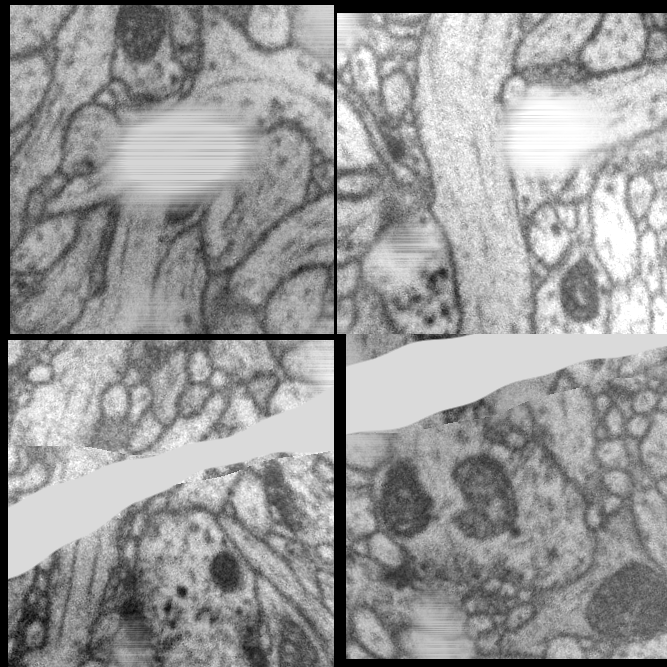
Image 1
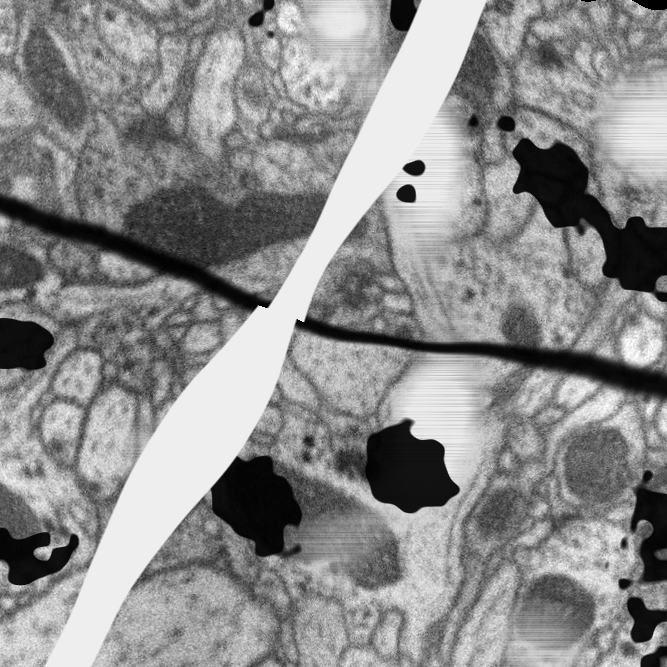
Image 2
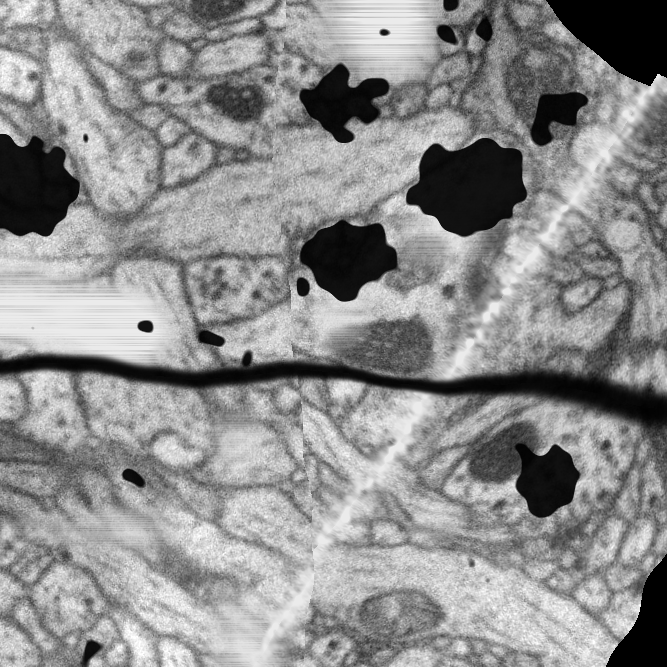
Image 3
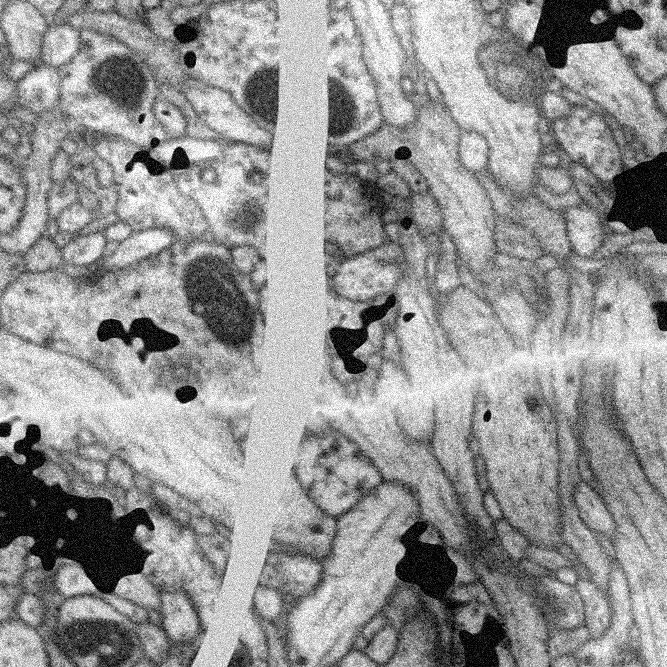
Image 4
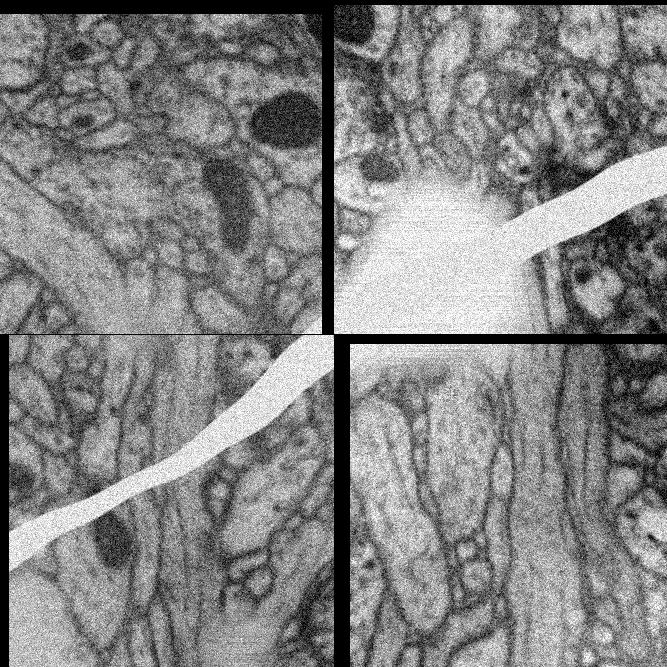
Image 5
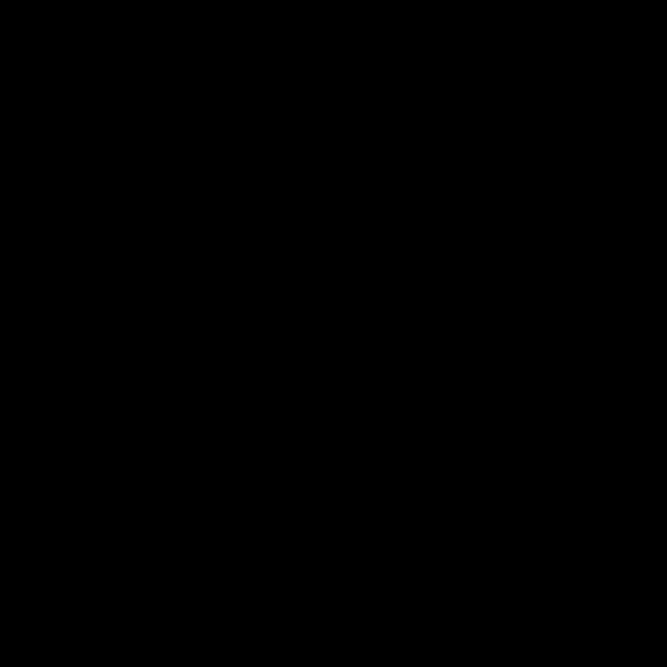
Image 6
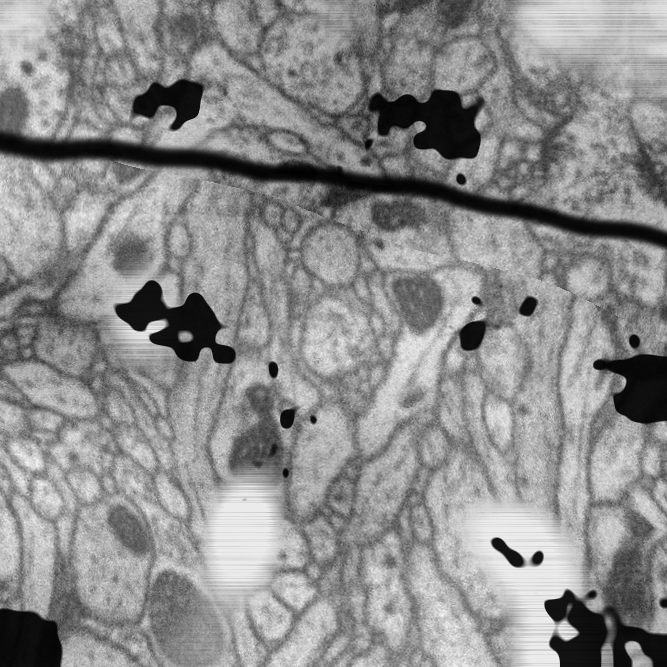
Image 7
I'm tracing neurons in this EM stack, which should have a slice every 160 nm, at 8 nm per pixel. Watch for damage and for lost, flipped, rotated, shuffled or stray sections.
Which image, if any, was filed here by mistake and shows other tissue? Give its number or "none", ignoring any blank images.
2

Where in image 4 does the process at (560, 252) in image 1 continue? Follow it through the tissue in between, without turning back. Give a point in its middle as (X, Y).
(291, 574)

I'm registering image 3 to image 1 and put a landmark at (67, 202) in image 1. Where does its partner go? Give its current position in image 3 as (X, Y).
(130, 618)

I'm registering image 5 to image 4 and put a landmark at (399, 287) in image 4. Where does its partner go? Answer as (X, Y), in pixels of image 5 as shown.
(367, 199)

